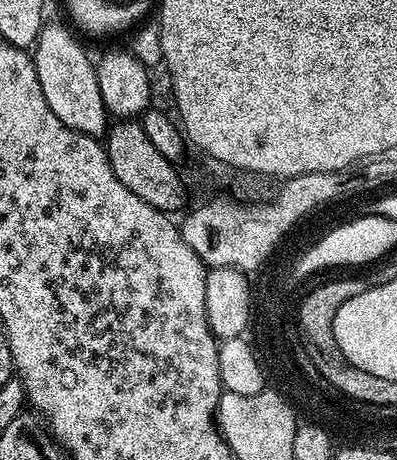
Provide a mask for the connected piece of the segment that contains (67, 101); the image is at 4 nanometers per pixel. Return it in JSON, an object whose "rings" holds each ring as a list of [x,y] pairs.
{"rings":[[[45,23],[41,26],[41,34],[37,36],[37,44],[31,53],[39,75],[39,87],[43,87],[43,99],[47,99],[47,107],[55,111],[59,123],[71,127],[76,133],[101,139],[111,124],[111,118],[105,110],[103,95],[99,95],[97,66],[94,58],[85,54],[82,38],[68,24],[65,25]]]}

